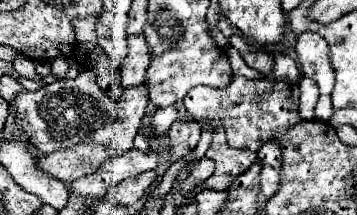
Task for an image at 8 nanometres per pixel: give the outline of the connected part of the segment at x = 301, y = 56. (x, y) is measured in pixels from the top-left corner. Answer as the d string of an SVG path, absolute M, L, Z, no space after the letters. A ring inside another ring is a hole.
M300 35L298 45L296 45L298 61L302 65L302 75L310 77L320 91L318 103L316 103L316 119L318 121L328 121L334 107L330 103L330 93L334 87L334 71L328 63L328 43L320 39L320 35Z

